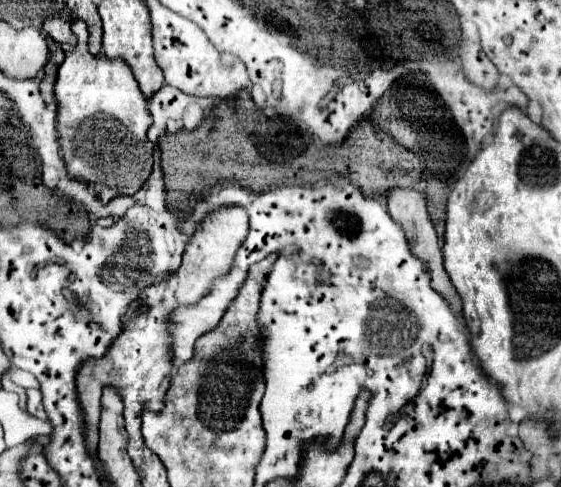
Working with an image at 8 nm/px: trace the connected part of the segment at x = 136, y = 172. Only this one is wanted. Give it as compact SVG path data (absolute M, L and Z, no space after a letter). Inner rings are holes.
M75 21L73 33L77 35L77 45L71 55L65 57L57 71L55 101L57 101L57 133L61 155L67 173L87 185L95 185L95 195L103 205L119 195L135 195L141 185L149 179L153 171L153 143L147 141L147 129L151 127L151 115L147 109L147 99L143 97L131 69L125 61L111 61L103 55L93 57L87 51L87 27L83 21Z

